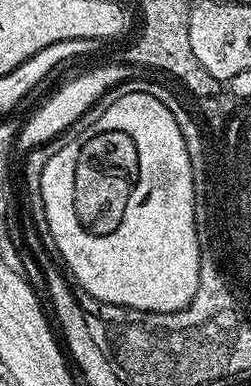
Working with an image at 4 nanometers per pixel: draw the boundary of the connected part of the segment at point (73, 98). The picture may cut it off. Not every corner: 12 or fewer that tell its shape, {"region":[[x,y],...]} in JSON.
{"region":[[124,62],[98,64],[64,83],[17,133],[27,153],[61,135],[113,87]]}

